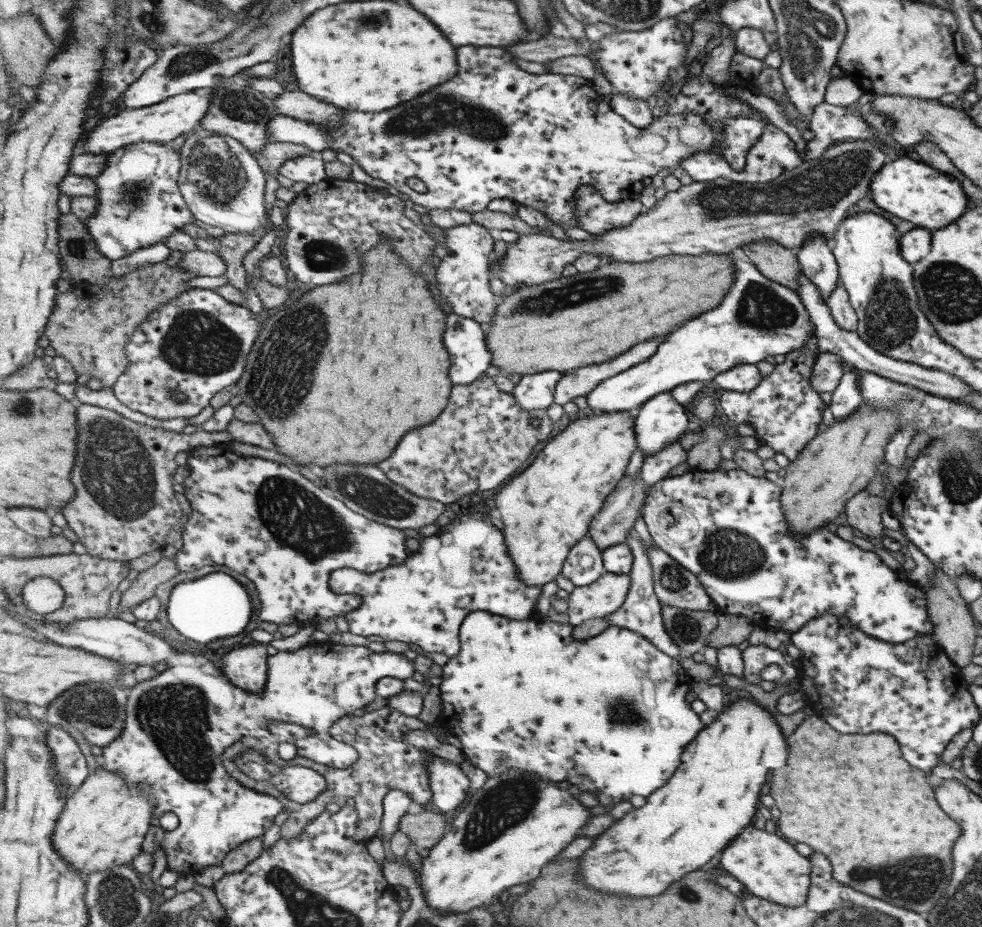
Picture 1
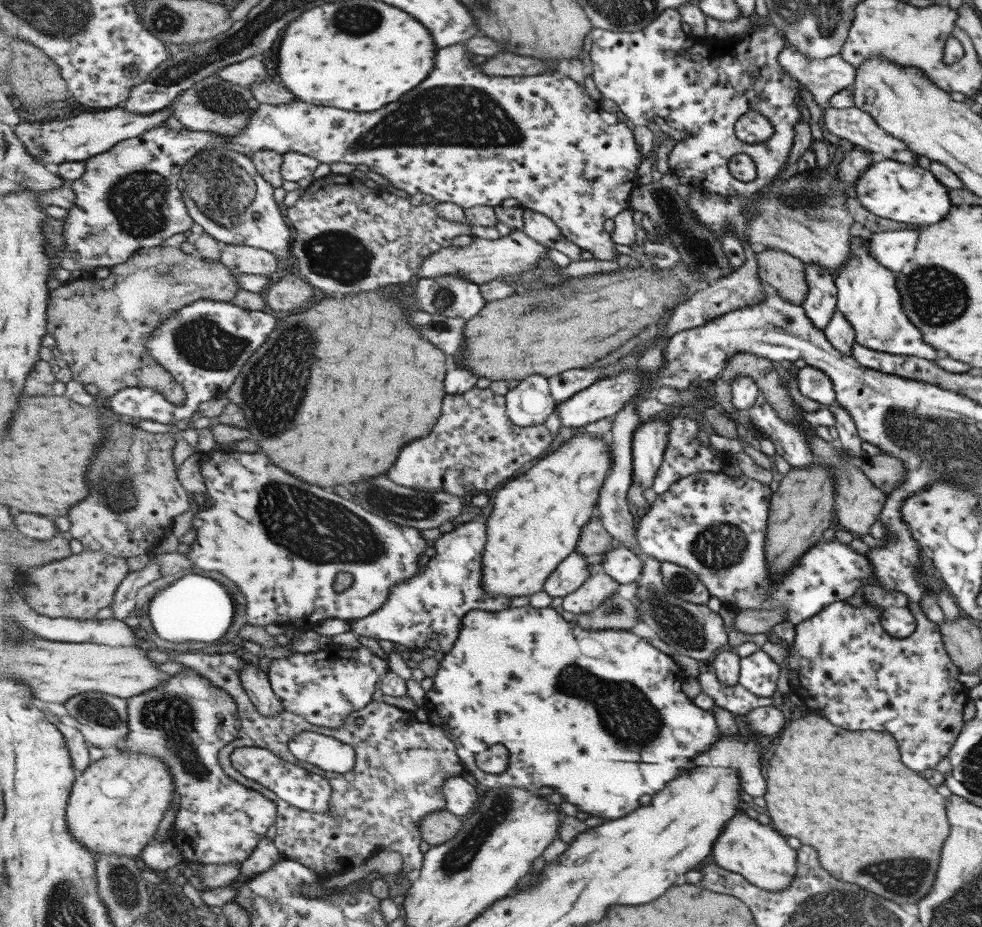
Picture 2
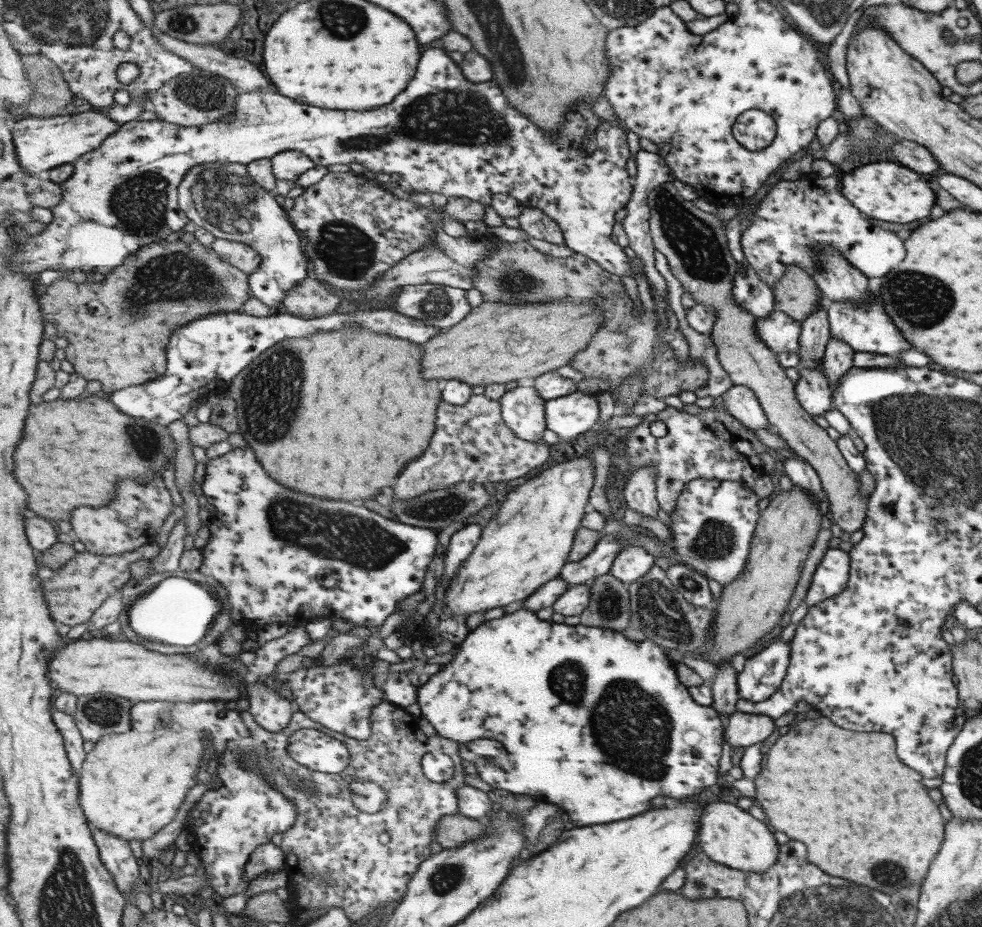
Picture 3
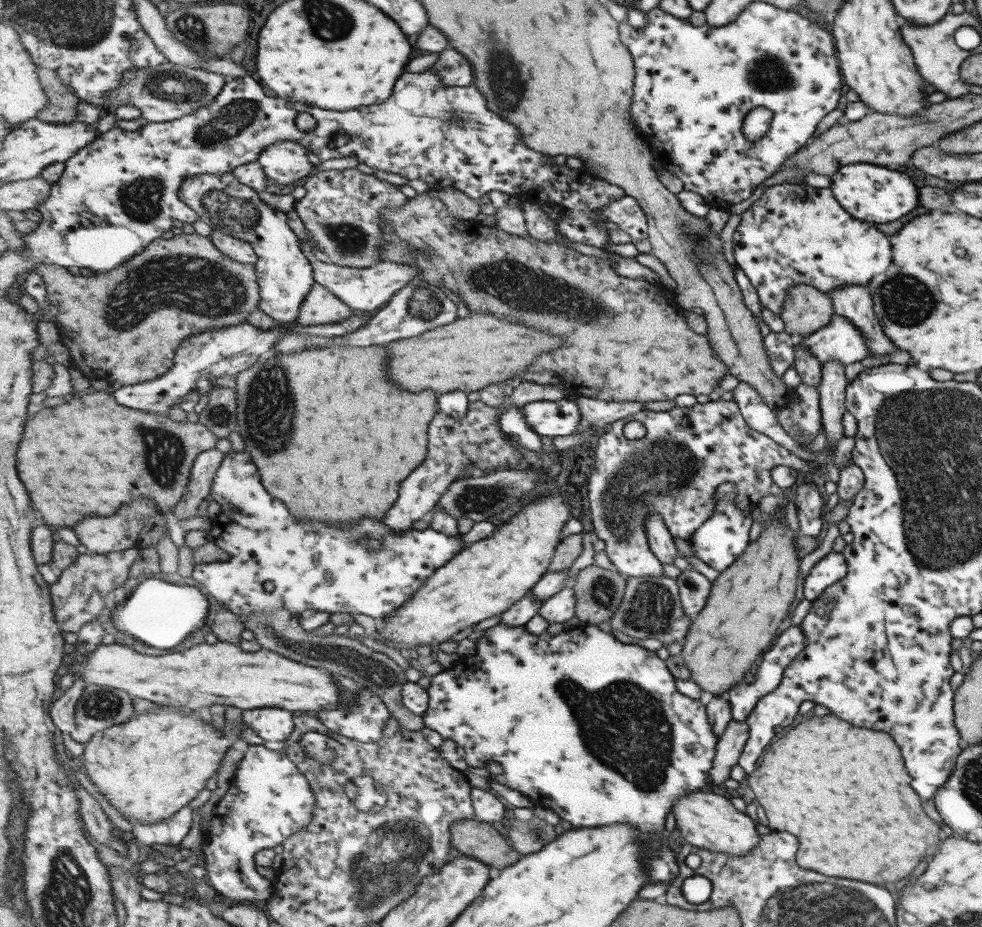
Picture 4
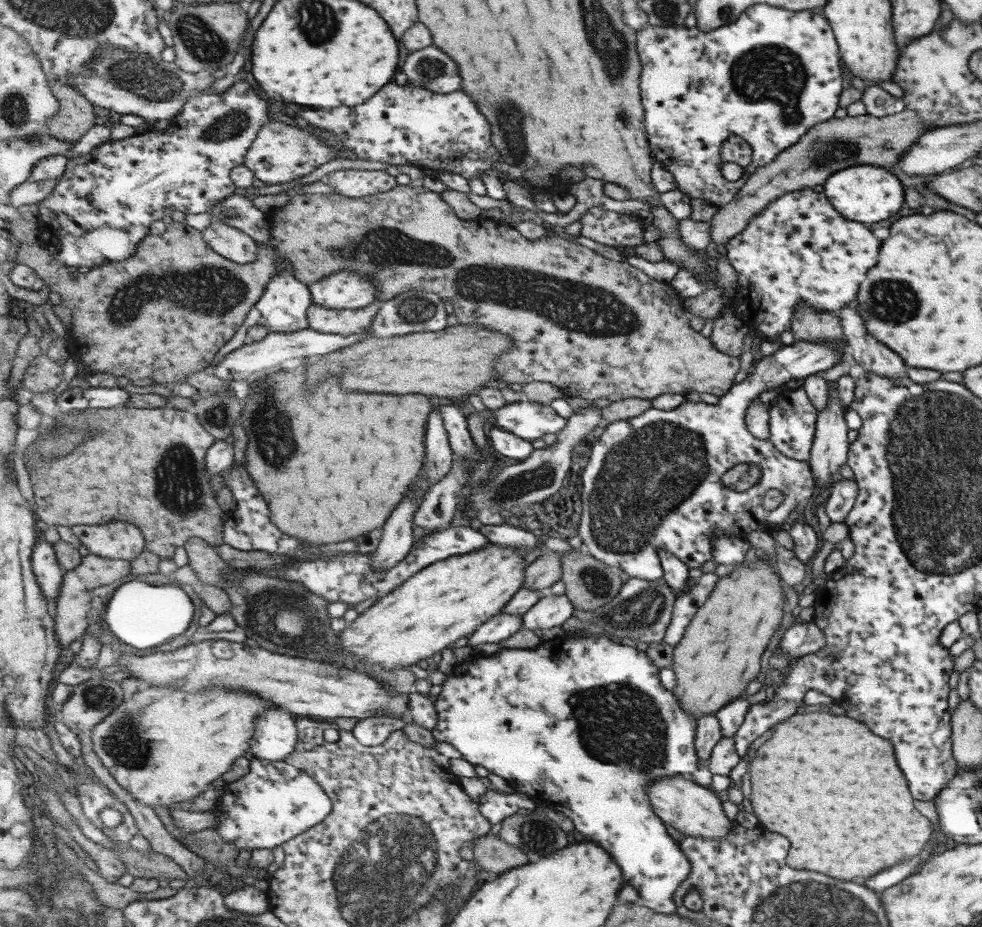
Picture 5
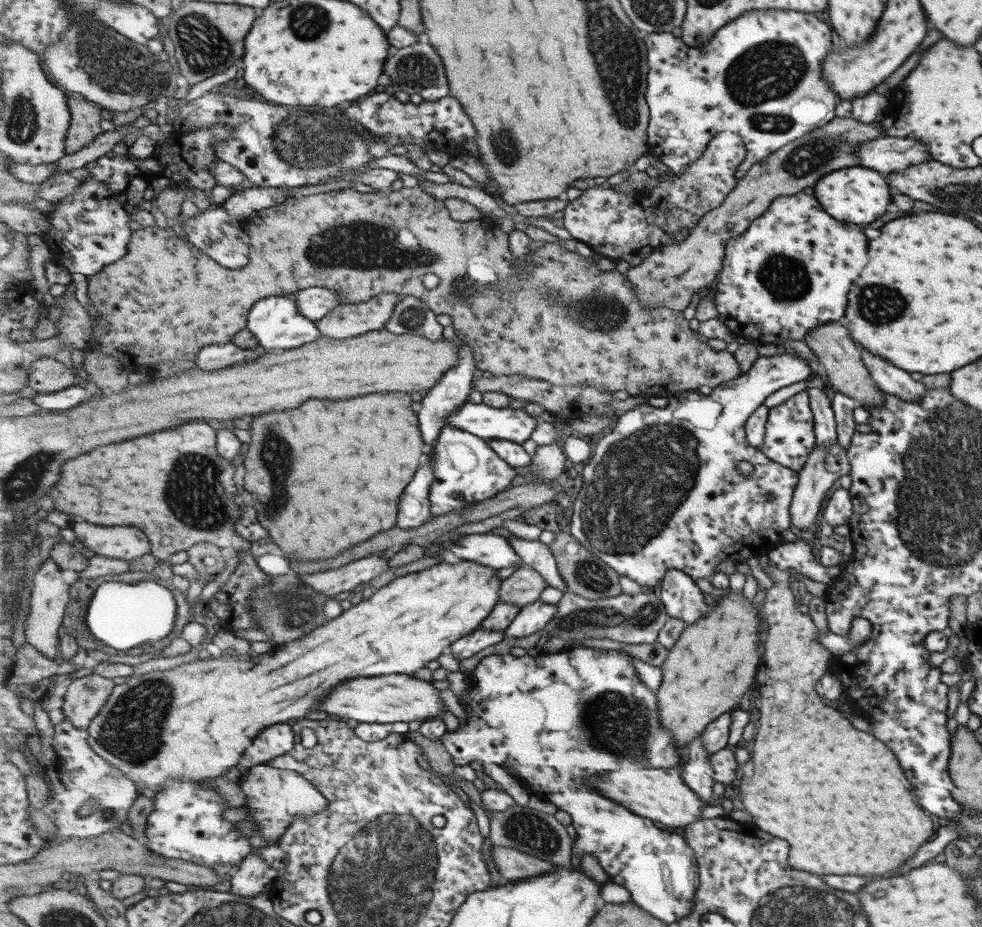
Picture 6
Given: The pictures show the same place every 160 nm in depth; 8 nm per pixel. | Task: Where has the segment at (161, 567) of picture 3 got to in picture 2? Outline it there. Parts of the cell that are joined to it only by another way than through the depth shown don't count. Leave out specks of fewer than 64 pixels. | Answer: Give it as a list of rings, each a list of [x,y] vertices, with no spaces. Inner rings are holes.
[[[152,559],[152,563],[143,570],[130,571],[129,576],[117,589],[116,598],[111,606],[113,617],[122,621],[132,616],[137,608],[137,592],[143,586],[159,580],[161,576],[160,564],[156,559]]]

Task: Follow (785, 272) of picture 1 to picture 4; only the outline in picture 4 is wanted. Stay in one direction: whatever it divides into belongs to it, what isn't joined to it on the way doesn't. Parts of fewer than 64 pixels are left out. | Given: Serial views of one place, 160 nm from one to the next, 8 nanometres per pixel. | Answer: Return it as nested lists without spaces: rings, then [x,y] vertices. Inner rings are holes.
[[[800,284],[788,288],[779,316],[784,332],[798,339],[827,326],[833,314],[827,294],[813,285]]]

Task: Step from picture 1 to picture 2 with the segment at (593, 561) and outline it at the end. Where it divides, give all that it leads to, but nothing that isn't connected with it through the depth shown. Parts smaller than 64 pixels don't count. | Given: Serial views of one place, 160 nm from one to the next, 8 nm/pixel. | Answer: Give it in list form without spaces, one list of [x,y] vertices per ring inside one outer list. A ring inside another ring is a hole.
[[[579,551],[570,554],[545,583],[545,592],[552,598],[555,596],[564,598],[581,588],[588,578],[591,578],[591,559]]]

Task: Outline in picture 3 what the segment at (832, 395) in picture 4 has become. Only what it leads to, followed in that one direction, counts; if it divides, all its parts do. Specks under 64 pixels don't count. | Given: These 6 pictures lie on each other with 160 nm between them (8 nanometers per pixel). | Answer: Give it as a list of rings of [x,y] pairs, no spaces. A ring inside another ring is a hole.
[[[831,337],[826,342],[826,347],[822,356],[821,372],[827,379],[830,392],[834,384],[842,377],[845,371],[853,366],[853,349],[838,338]]]

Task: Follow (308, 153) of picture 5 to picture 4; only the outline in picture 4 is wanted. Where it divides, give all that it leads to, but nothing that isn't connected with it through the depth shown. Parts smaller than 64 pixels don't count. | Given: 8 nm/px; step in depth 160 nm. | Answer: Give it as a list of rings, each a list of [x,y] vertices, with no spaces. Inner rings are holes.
[[[282,140],[268,146],[257,161],[262,164],[271,181],[286,185],[308,177],[311,170],[316,168],[309,160],[307,151],[294,140]]]

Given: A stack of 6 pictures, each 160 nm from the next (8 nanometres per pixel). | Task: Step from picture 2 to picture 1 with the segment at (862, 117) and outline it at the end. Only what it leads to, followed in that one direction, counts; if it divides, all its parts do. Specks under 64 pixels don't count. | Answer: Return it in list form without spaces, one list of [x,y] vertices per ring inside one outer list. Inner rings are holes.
[[[863,92],[853,107],[836,107],[825,101],[816,104],[808,122],[808,128],[814,137],[806,142],[802,160],[816,159],[832,142],[861,139],[882,146],[883,143],[879,143],[877,137],[871,135],[870,124],[860,116],[861,110],[868,107],[871,101],[873,96]]]

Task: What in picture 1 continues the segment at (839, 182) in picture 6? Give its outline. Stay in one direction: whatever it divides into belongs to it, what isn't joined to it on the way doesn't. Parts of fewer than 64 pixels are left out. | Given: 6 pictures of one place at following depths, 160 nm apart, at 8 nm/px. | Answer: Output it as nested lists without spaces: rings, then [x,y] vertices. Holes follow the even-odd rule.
[[[907,153],[894,161],[885,163],[869,182],[868,194],[881,210],[895,214],[897,218],[917,224],[917,227],[941,228],[957,220],[965,210],[965,194],[955,178],[939,172]]]

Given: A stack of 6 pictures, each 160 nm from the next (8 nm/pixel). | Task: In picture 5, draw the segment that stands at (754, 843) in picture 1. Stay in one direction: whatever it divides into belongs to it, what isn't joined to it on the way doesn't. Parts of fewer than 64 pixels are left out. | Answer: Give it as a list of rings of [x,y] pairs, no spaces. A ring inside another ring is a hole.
[[[662,776],[656,778],[650,786],[651,804],[656,813],[664,820],[666,825],[671,825],[685,836],[696,836],[705,840],[721,840],[728,838],[737,823],[735,819],[727,818],[723,810],[723,800],[713,788],[699,784],[699,781],[685,780],[679,776]]]

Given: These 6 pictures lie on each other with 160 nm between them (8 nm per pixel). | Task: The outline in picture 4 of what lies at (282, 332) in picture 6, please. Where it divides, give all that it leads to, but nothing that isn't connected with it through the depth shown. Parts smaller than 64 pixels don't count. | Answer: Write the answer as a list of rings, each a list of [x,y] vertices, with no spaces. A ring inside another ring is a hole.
[[[234,171],[222,175],[203,173],[188,176],[181,186],[180,200],[195,210],[199,219],[209,226],[252,244],[258,255],[255,265],[261,294],[258,309],[264,310],[283,326],[296,323],[301,305],[312,291],[316,277],[312,262],[304,254],[300,236],[289,225],[287,214],[263,202],[260,194],[243,184]]]

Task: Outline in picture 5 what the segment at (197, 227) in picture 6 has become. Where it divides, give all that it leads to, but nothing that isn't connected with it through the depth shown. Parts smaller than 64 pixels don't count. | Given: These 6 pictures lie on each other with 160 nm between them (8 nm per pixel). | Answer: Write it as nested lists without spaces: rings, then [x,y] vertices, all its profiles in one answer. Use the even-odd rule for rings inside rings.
[[[212,222],[202,234],[212,250],[224,259],[238,265],[257,261],[258,244],[240,229]]]

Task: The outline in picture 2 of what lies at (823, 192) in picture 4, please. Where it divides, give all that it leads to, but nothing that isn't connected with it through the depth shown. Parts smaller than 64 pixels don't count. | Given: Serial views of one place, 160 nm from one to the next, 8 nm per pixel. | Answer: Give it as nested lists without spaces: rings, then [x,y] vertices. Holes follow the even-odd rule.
[[[857,225],[853,226],[852,235],[860,233],[866,240],[869,254],[877,260],[877,264],[897,272],[911,258],[913,248],[917,244],[919,232],[915,230],[893,230],[868,232]]]

